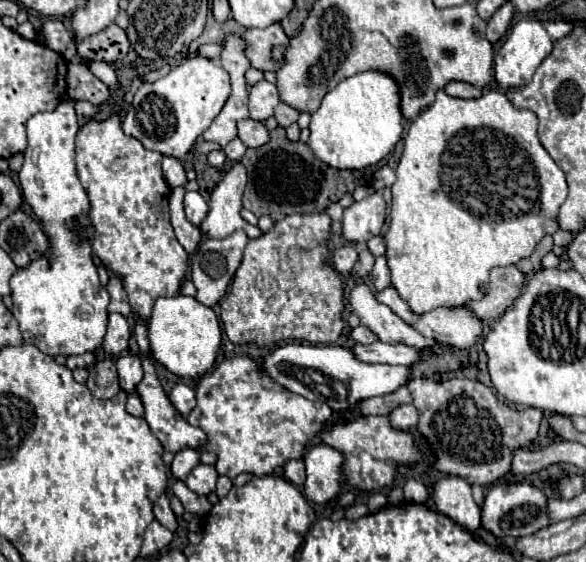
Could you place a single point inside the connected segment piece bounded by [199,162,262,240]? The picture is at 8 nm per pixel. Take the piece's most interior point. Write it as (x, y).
(223, 217)

